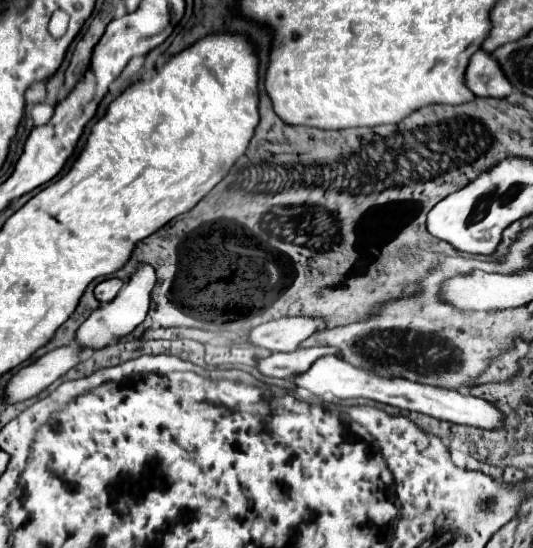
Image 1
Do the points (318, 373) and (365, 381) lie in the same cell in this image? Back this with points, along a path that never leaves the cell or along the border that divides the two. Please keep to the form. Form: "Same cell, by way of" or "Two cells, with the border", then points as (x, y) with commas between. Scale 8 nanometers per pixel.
Same cell, by way of (341, 372)

